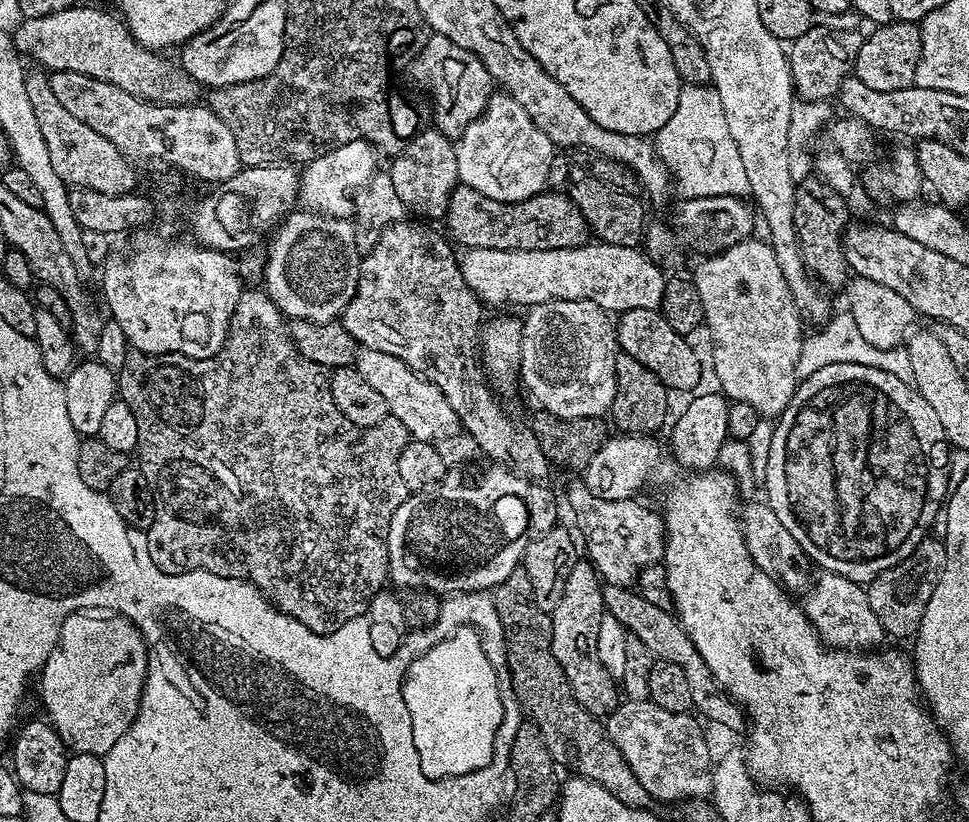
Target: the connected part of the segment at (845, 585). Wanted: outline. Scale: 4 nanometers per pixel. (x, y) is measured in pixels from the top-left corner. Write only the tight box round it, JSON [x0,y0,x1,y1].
[802,570,886,650]

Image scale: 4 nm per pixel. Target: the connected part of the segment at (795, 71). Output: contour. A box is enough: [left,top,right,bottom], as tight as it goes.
[787,23,865,102]

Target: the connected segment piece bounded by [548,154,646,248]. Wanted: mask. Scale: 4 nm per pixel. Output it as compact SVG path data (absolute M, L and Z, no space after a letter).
M564 154L553 155L548 184L551 191L560 192L567 196L572 205L580 211L580 217L588 225L591 235L597 241L614 246L626 246L635 248L643 241L646 219L644 220L644 208L635 199L633 193L623 192L612 188L606 182L594 178L582 166L578 166Z

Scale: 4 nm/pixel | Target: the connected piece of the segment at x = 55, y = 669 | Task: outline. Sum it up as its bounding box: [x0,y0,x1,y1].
[38,611,148,756]

